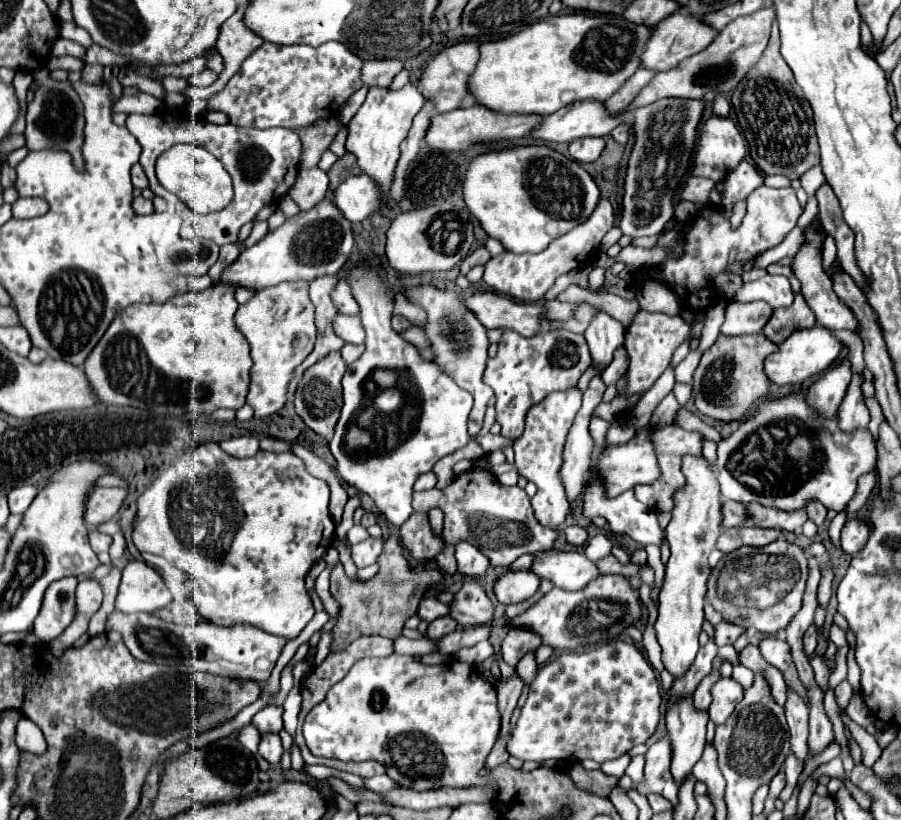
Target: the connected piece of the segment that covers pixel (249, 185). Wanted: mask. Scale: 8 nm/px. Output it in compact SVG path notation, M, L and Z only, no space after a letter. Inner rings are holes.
M130 113L126 119L128 131L138 139L142 145L142 155L140 155L140 165L144 167L150 189L154 195L164 197L168 203L176 203L176 211L182 213L182 237L188 237L192 241L200 239L210 239L218 245L228 245L236 243L238 231L244 223L252 221L254 215L264 207L276 203L280 197L288 193L288 189L294 185L296 175L298 175L298 163L302 155L302 145L300 137L294 131L286 131L280 127L258 131L258 129L242 129L234 127L232 123L226 125L216 125L208 123L202 118L187 119L182 118L177 113L154 113L154 115L140 115L140 113ZM176 143L192 143L192 145L206 145L206 149L222 161L224 169L230 173L234 181L234 199L228 207L222 211L210 213L210 215L194 215L190 207L186 207L182 201L178 201L176 195L170 195L160 183L156 183L154 175L154 163L156 159L170 149Z

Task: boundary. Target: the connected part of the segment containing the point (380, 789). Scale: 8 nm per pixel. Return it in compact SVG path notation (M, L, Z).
M378 775L378 777L372 777L372 779L364 779L364 785L366 789L370 791L376 791L376 793L388 793L396 787L400 787L396 781L392 781L388 775Z

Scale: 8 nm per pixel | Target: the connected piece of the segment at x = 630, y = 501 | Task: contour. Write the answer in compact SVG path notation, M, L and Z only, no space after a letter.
M590 467L586 475L586 485L582 491L582 505L584 505L584 515L588 519L604 517L614 533L624 533L640 545L650 545L650 543L660 545L664 539L664 531L660 529L656 513L650 513L650 509L644 503L640 503L632 491L626 491L618 497L606 497L606 487L602 487L602 475L598 475L594 467Z

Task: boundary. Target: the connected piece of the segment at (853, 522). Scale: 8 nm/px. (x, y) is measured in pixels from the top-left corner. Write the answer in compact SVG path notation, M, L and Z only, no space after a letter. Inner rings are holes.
M848 519L842 527L842 549L850 555L856 555L858 551L862 551L862 547L866 545L866 539L870 537L868 525L860 519Z

